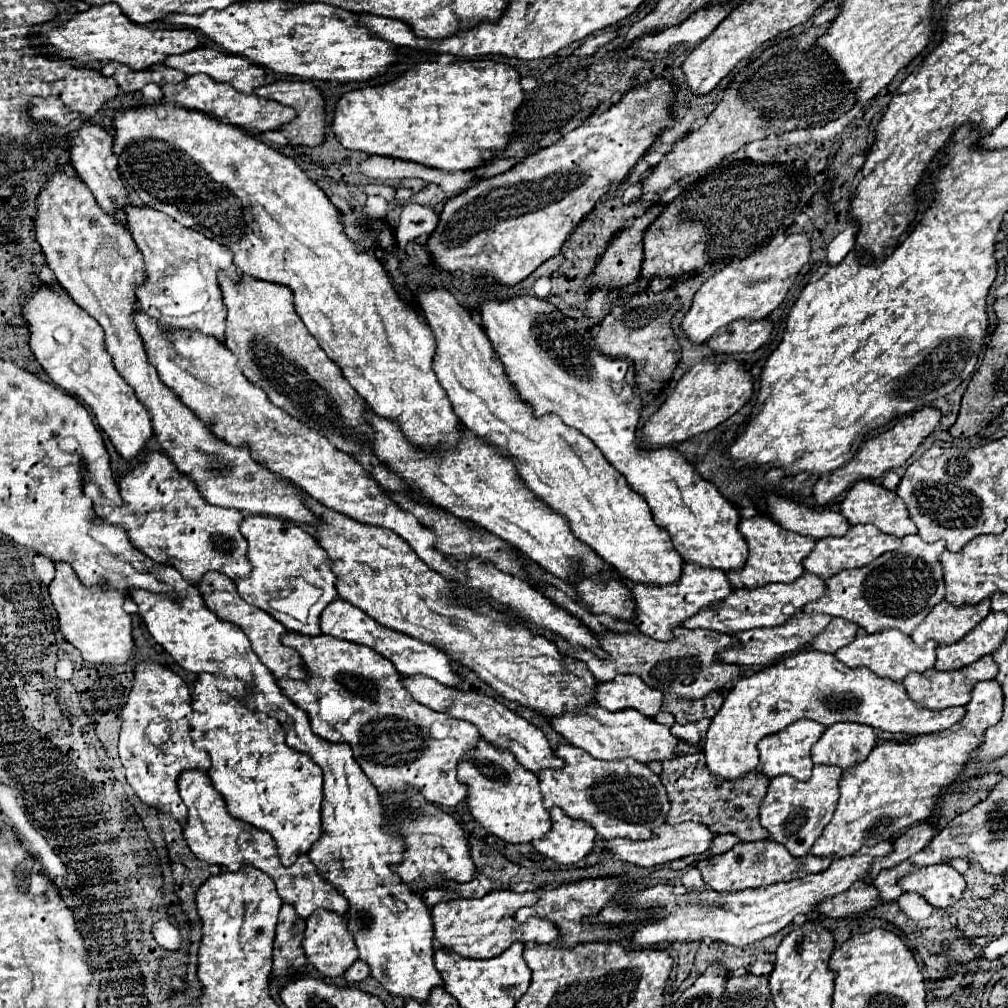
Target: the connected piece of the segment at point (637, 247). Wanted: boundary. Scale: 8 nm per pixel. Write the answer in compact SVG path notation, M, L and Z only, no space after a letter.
M663 205L651 207L647 213L643 213L641 217L637 217L631 227L623 229L607 247L607 251L603 253L603 257L599 259L593 275L587 279L587 285L595 291L595 289L619 289L625 287L629 283L633 283L639 273L641 273L641 263L643 263L643 231L647 231L647 227L661 215Z

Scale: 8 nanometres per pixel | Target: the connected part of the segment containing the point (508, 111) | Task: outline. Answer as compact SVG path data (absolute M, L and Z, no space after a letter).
M489 59L455 61L449 65L421 63L391 83L345 93L337 103L331 127L339 143L351 151L395 157L443 171L475 171L503 153L511 141L513 121L525 99L519 79L511 65Z

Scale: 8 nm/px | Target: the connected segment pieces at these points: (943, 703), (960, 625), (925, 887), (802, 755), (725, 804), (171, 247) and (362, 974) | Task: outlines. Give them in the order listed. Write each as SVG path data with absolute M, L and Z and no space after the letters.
M983 655L979 661L965 665L961 669L955 669L955 671L927 669L925 673L909 673L903 679L903 685L905 685L905 689L913 701L925 705L927 709L945 709L945 707L953 707L953 705L967 705L971 699L971 689L975 687L975 683L995 679L995 675L997 675L997 665L995 665L993 657Z
M983 599L977 605L961 605L961 607L941 601L917 625L911 637L917 645L927 643L929 639L935 643L955 643L963 639L973 627L977 627L979 621L989 615L989 611L991 611L989 599Z
M927 865L915 873L899 877L899 885L903 891L913 891L925 897L933 907L951 907L955 905L963 891L965 879L951 865Z
M799 719L791 725L787 725L783 731L773 733L763 737L757 743L759 749L759 761L761 761L761 771L771 779L777 775L791 775L799 781L807 781L811 777L811 767L813 761L809 757L809 751L813 747L813 743L817 743L817 739L821 737L821 733L825 731L823 725L815 723L815 721L807 721L807 719Z
M681 739L675 751L675 759L663 763L661 783L667 789L671 809L667 813L667 823L695 821L707 825L711 833L733 833L741 841L759 841L767 839L769 831L759 823L759 803L767 791L769 779L761 771L749 771L739 779L719 779L719 775L707 769L703 749Z
M127 205L125 215L127 227L145 263L145 281L135 289L141 309L151 317L155 315L163 327L197 329L209 335L217 335L223 341L225 305L217 283L217 273L223 269L231 277L237 277L231 251L147 205Z
M361 959L345 973L345 979L349 981L349 983L359 983L359 981L363 981L365 977L369 977L371 975L371 971L367 969L367 963L363 963Z

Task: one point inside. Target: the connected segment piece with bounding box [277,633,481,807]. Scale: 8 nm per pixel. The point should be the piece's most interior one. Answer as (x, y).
(399, 743)

